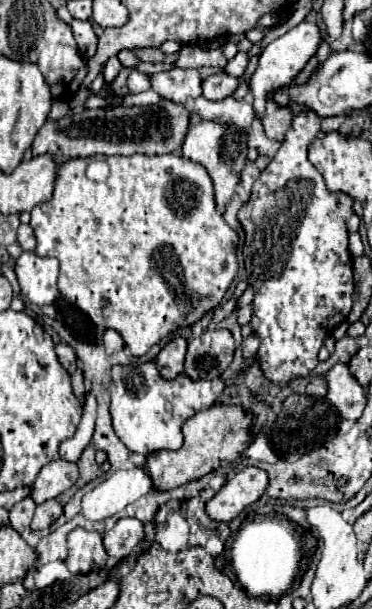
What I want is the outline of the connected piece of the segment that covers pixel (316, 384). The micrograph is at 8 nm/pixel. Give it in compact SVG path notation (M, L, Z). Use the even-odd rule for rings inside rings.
M317 375L313 377L309 383L307 383L307 395L313 395L313 397L323 397L327 393L327 383L325 383L325 377Z

